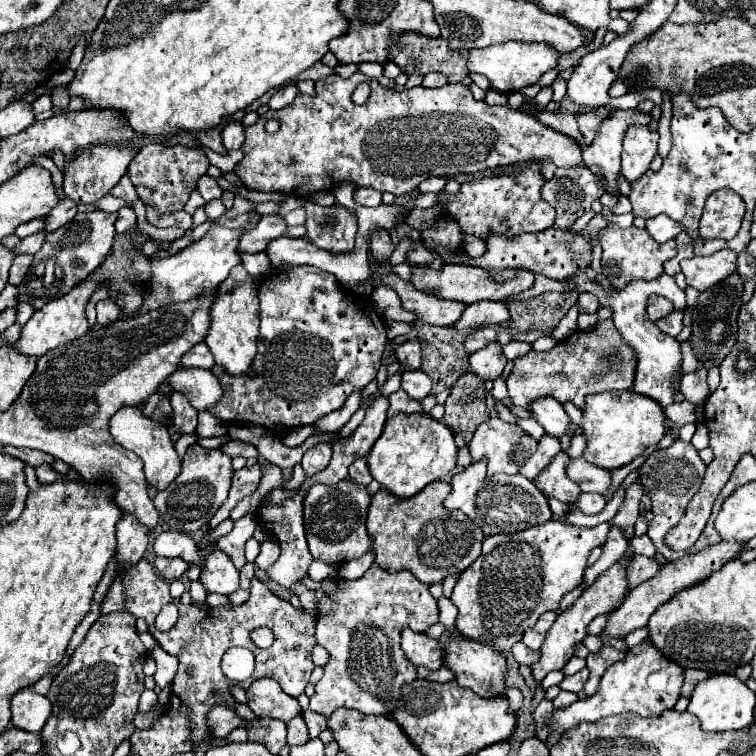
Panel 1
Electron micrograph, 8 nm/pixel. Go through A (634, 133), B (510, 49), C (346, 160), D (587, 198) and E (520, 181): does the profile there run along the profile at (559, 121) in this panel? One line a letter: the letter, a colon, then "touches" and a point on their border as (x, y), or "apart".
A: apart
B: apart
C: touches (556, 130)
D: apart
E: apart

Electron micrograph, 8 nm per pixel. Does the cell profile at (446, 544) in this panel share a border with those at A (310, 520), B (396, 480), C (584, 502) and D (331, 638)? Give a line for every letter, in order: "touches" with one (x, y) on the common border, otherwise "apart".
A: touches (366, 526)
B: touches (410, 496)
C: apart
D: touches (401, 570)

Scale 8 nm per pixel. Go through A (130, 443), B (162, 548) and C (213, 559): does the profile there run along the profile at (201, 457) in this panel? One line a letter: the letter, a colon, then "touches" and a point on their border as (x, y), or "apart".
A: touches (174, 478)
B: touches (178, 530)
C: apart

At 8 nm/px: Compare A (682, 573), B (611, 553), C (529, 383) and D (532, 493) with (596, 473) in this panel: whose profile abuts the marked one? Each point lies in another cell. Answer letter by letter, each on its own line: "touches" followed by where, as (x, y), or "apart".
A: apart
B: apart
C: apart
D: apart

